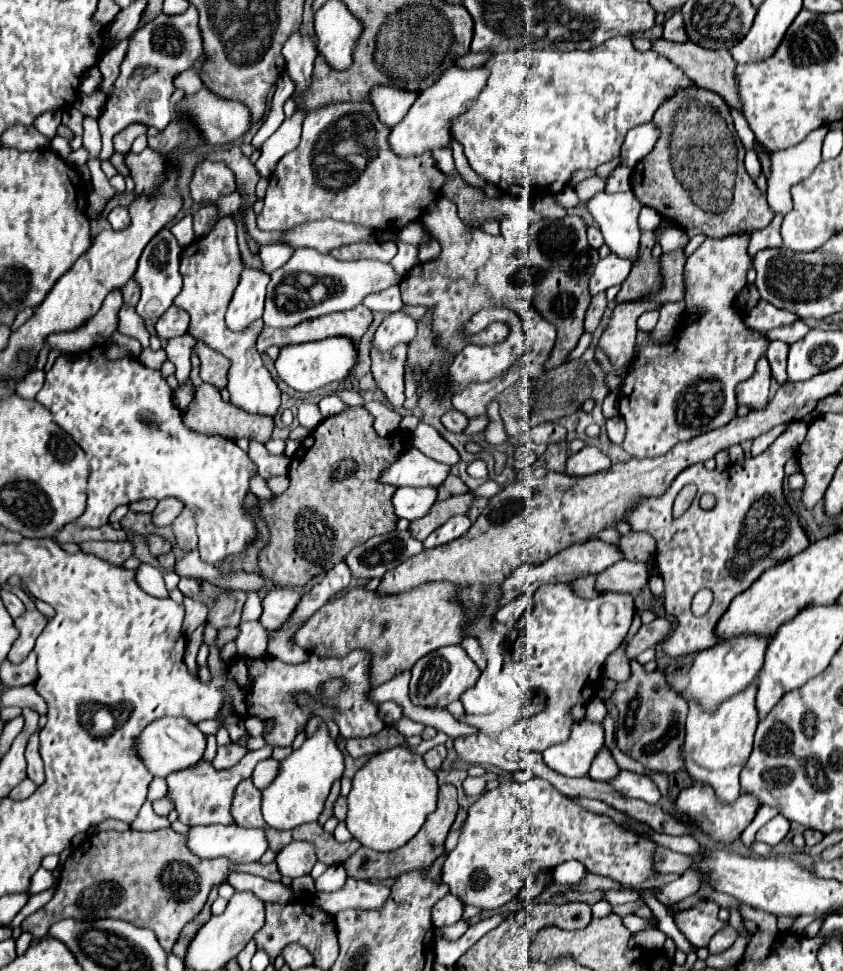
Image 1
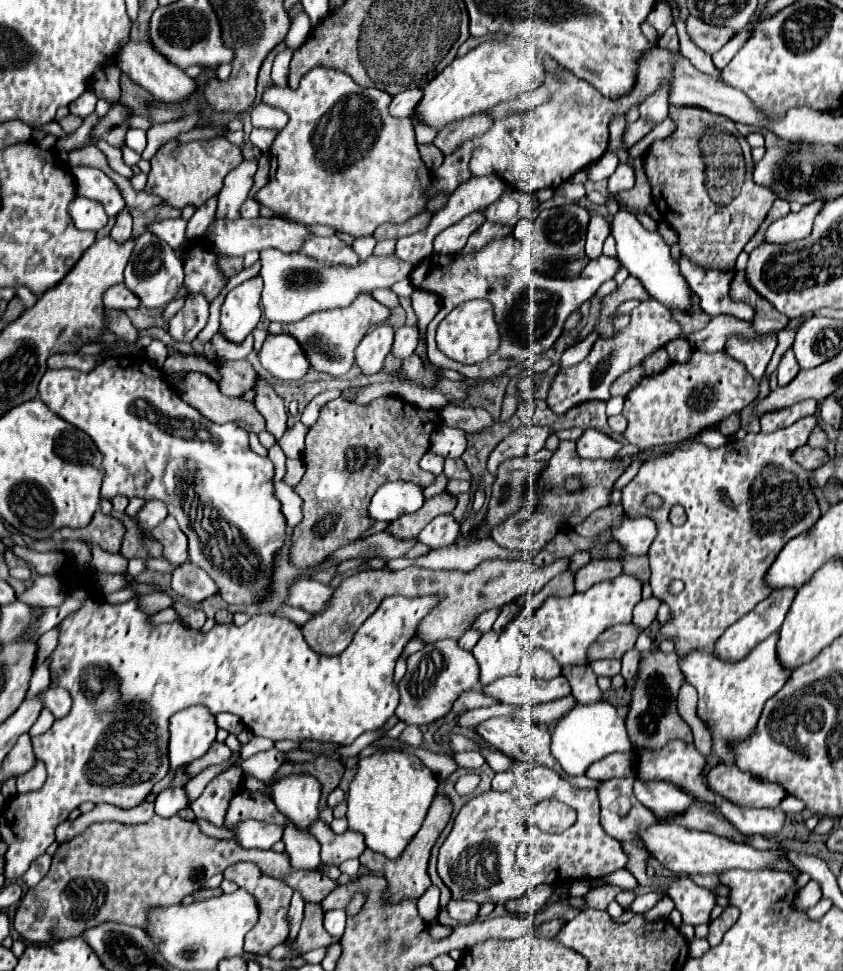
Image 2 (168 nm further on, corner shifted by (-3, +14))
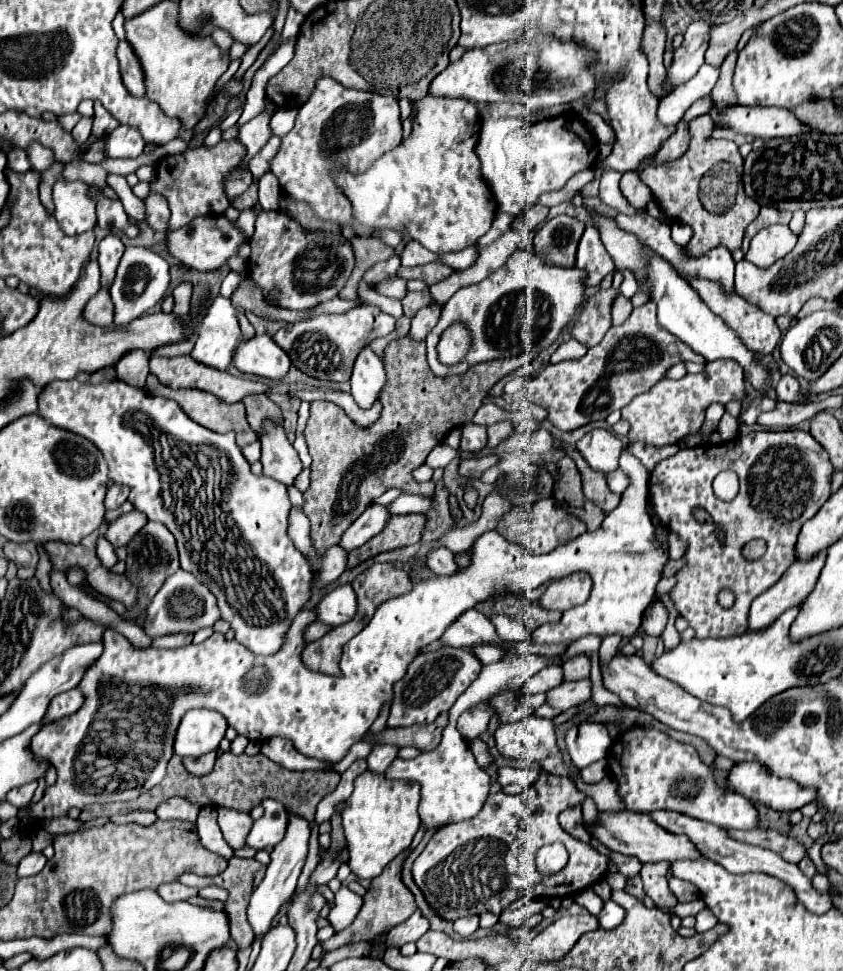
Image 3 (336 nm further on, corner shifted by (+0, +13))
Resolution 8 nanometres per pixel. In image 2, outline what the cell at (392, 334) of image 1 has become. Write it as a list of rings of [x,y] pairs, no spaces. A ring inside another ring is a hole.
[[[382,322],[364,336],[360,346],[356,348],[356,364],[364,374],[374,374],[384,368],[384,358],[392,348],[394,334],[396,330],[390,326],[390,322]]]

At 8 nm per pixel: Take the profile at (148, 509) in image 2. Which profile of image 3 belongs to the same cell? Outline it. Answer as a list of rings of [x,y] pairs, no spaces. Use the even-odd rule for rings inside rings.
[[[133,509],[131,513],[125,513],[121,517],[117,517],[115,521],[109,523],[107,531],[105,531],[105,539],[113,545],[113,547],[123,547],[127,545],[133,535],[147,523],[145,515],[139,515],[137,509]]]

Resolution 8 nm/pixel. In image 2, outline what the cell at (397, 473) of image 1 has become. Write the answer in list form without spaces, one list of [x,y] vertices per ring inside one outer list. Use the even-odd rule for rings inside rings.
[[[428,450],[428,454],[424,454],[424,458],[420,460],[420,468],[424,468],[424,470],[428,470],[428,472],[438,476],[442,472],[442,468],[444,468],[444,458],[438,456],[438,454],[432,454]]]

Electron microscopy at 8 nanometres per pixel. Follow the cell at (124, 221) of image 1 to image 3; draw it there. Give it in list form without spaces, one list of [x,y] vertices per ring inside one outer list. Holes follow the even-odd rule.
[[[107,235],[99,243],[99,267],[101,267],[101,289],[109,289],[115,279],[115,271],[119,267],[119,259],[125,251],[125,245],[117,235]]]

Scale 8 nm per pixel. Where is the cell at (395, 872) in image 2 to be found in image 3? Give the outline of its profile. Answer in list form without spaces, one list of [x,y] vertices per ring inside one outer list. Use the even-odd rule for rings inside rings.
[[[407,851],[401,853],[397,859],[393,859],[393,863],[389,863],[389,867],[385,867],[385,871],[375,877],[371,881],[371,887],[365,895],[365,903],[355,919],[355,923],[347,929],[343,929],[341,933],[335,933],[329,941],[323,943],[323,949],[325,951],[335,951],[343,945],[349,945],[349,943],[357,943],[357,941],[367,941],[367,943],[373,943],[379,935],[387,933],[389,929],[393,929],[395,925],[403,923],[405,919],[409,919],[413,913],[415,913],[415,901],[413,901],[413,895],[409,893],[409,889],[403,885],[401,881],[401,863],[403,859],[407,857]]]

